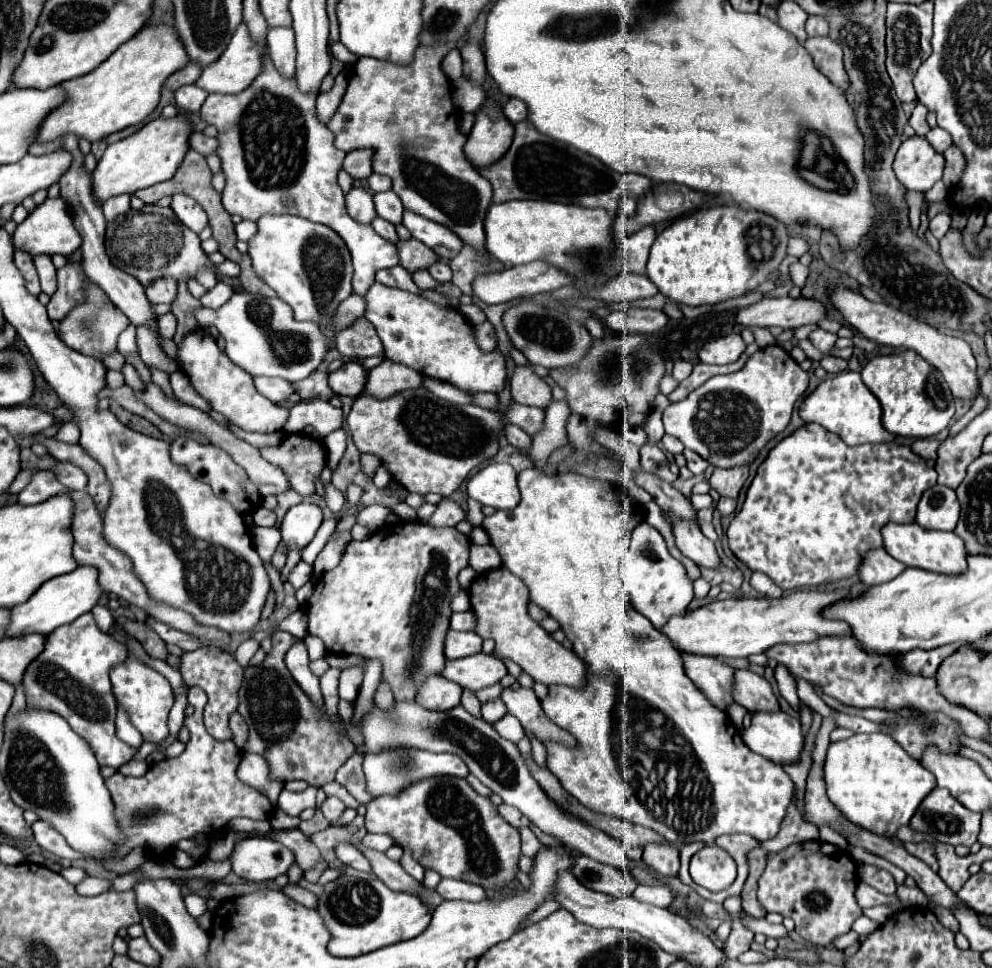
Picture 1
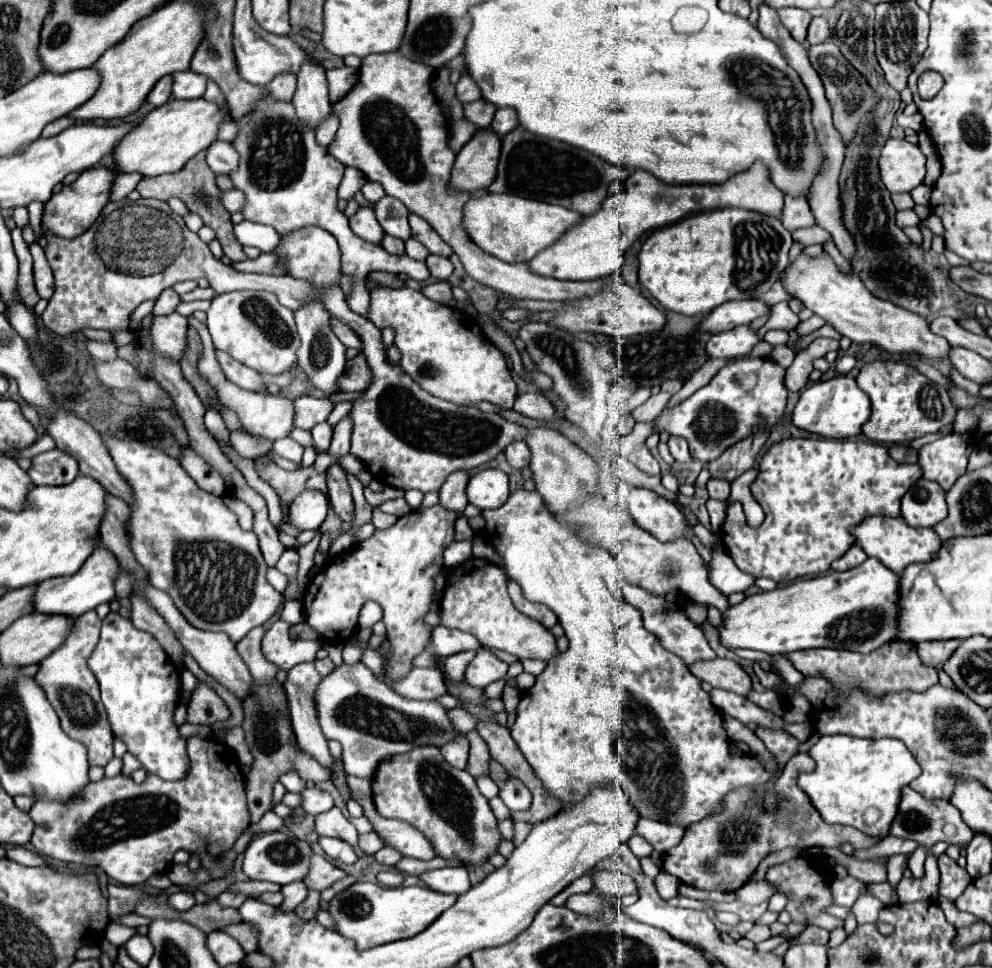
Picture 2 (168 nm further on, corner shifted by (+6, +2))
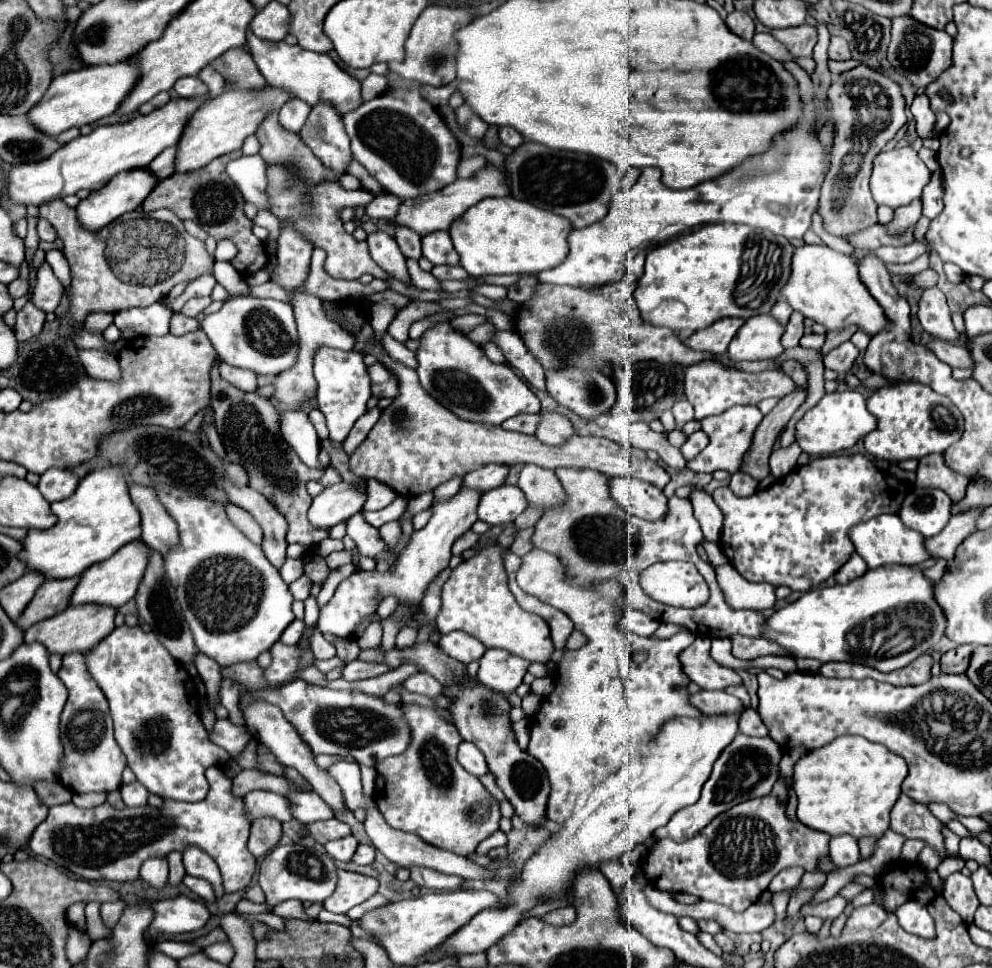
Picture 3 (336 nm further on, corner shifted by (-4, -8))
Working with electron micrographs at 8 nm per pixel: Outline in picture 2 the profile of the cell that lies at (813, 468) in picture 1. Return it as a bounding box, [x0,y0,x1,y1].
[720,438,922,584]

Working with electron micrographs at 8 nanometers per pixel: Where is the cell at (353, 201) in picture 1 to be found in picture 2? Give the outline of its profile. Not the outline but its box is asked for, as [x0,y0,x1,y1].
[350,208,384,244]

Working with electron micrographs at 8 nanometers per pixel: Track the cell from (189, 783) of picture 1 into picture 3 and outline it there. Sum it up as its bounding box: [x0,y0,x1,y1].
[28,766,256,892]

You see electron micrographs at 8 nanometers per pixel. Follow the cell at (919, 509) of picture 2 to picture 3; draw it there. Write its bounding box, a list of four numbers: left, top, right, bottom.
[898,488,952,538]

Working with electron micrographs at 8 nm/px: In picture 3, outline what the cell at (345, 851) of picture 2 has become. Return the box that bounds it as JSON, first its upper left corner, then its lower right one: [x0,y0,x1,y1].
[324,836,358,862]

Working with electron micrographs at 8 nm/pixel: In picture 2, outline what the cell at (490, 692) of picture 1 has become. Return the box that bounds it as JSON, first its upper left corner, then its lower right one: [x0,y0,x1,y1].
[444,651,475,682]

